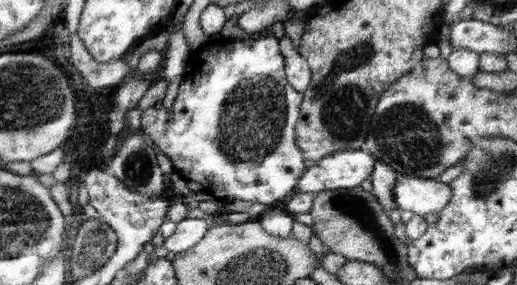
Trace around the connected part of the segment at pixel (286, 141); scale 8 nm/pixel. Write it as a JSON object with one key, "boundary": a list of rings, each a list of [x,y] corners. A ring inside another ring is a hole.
{"boundary":[[[273,34],[250,38],[249,40],[210,39],[204,46],[199,46],[194,52],[189,54],[183,80],[179,85],[178,96],[174,100],[171,110],[168,111],[164,107],[151,107],[147,110],[142,110],[142,117],[140,117],[142,131],[172,161],[174,170],[186,181],[200,183],[204,187],[203,190],[208,191],[212,196],[225,203],[231,203],[234,200],[248,200],[248,202],[260,202],[260,204],[272,207],[272,204],[277,200],[282,200],[286,194],[296,190],[299,181],[304,173],[307,172],[303,150],[298,146],[298,136],[295,133],[296,124],[302,118],[300,116],[300,104],[303,102],[303,93],[288,84],[286,68],[286,60],[280,48],[279,39]]]}

